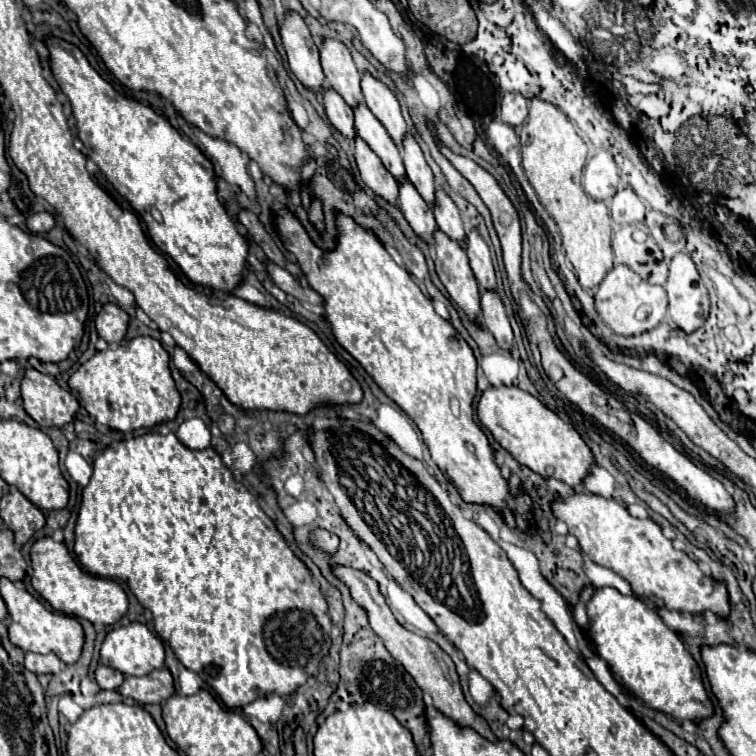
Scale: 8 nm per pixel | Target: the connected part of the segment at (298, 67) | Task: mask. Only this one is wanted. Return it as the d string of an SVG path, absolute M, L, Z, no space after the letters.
M288 12L284 24L280 26L280 36L294 76L314 94L322 94L326 88L326 80L320 66L318 48L306 22L296 12Z

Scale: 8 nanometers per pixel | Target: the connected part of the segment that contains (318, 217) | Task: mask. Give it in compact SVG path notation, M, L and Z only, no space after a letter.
M314 200L312 206L310 206L310 222L312 222L318 230L324 230L324 222L322 222L322 204L320 204L320 200Z

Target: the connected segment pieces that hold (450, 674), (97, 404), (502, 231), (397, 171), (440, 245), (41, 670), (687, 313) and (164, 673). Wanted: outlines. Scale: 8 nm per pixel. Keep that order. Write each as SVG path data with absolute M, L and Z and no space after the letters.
M334 566L332 568L334 576L344 582L348 588L350 588L350 596L356 600L356 604L360 608L364 608L366 616L368 616L368 622L372 626L372 630L378 634L378 638L384 642L386 650L392 654L394 660L398 660L404 670L416 680L416 684L428 692L432 696L432 702L434 702L434 708L440 710L442 714L446 714L448 718L456 720L460 726L470 726L474 728L476 732L480 732L484 738L490 738L490 740L496 740L496 736L492 734L492 730L488 728L486 720L482 716L478 716L470 704L466 702L464 698L464 692L462 692L462 686L460 686L460 678L456 674L456 666L452 662L452 658L432 640L428 638L422 638L410 630L406 630L404 626L398 624L398 620L394 618L394 614L390 612L384 596L380 594L380 588L378 588L378 582L374 578L370 578L368 574L356 570L356 568L348 568L348 566Z
M138 336L126 344L112 344L96 352L70 376L68 386L78 394L80 404L84 404L96 422L120 432L150 428L174 420L180 408L180 394L174 386L168 362L170 356L158 340Z
M442 146L442 154L456 166L456 170L462 172L464 178L468 178L474 184L480 198L492 212L494 228L500 236L502 250L504 250L504 262L506 264L518 262L520 256L516 256L516 254L520 254L520 218L518 218L518 212L514 210L512 202L508 200L508 196L502 192L502 188L494 180L494 176L488 174L484 168L480 168L474 160L456 156L452 150L448 150L444 146Z
M364 104L364 108L356 108L354 118L356 118L358 136L382 160L382 164L394 176L394 180L404 182L406 170L402 164L402 156L400 156L400 150L396 148L396 144L392 144L392 138L388 136L386 128L376 120L376 116L366 108L366 104Z
M440 230L434 236L436 242L436 272L440 282L448 290L450 298L466 312L472 322L480 318L480 286L464 256L464 248L454 240L448 240Z
M28 652L24 658L24 666L34 674L56 674L62 670L62 662L52 654L34 654Z
M684 252L670 262L666 294L670 300L668 314L686 334L698 330L710 316L710 292L702 284L692 258Z
M160 668L140 678L126 676L118 692L124 698L134 698L136 702L142 702L142 704L160 704L174 694L174 680L170 670Z

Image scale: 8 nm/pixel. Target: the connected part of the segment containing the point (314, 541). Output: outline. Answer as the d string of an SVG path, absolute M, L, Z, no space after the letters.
M316 528L316 530L312 530L310 532L310 544L314 546L314 548L318 548L318 550L322 550L322 552L326 552L326 554L334 554L336 550L338 550L338 536L336 534L332 534L332 532L328 532L328 530L322 530L322 528Z

